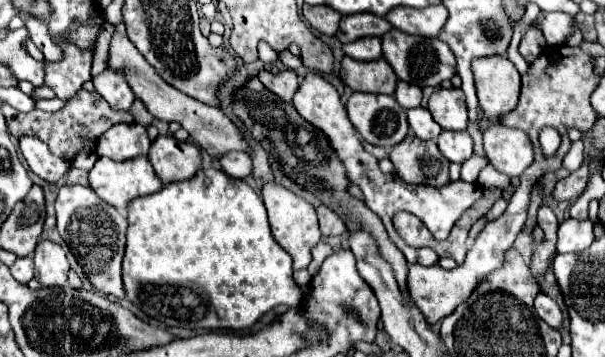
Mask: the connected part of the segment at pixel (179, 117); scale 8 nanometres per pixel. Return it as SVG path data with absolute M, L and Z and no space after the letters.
M123 23L115 25L115 35L113 35L113 41L109 47L109 69L123 71L135 97L139 97L145 103L149 113L153 113L161 121L181 123L181 127L191 135L191 139L197 141L201 145L201 149L205 149L211 157L219 159L227 151L247 151L249 149L249 145L243 141L237 127L231 123L231 119L227 115L223 115L217 107L195 101L193 97L187 97L185 93L179 93L177 89L167 85L155 73L155 69L151 69L149 61L139 53L139 49L135 49L135 45L131 45L131 41L127 39Z

